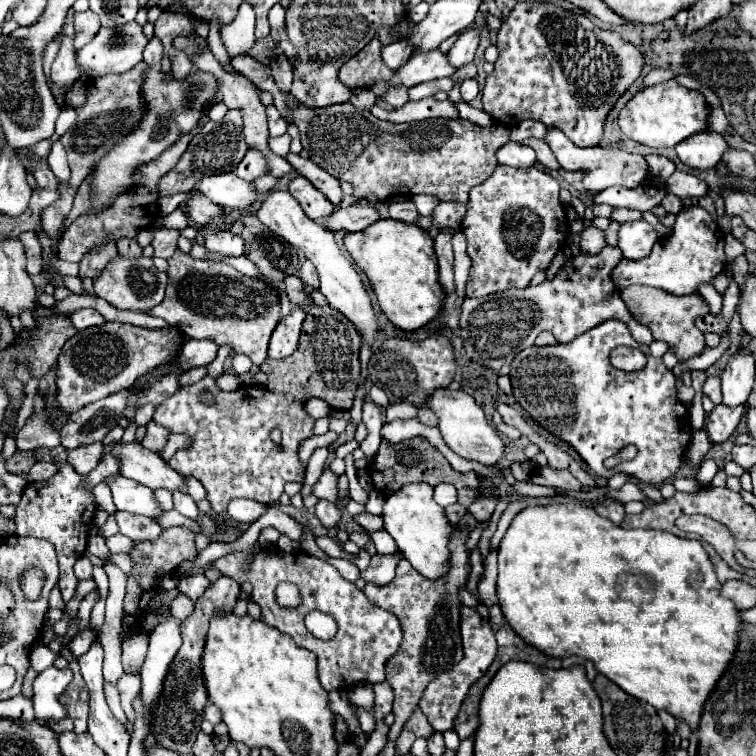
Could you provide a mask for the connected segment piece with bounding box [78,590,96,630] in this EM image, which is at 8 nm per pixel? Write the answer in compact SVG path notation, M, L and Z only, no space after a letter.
M94 590L94 592L90 592L90 594L82 600L82 604L80 604L80 610L78 610L78 620L80 620L80 624L84 624L84 626L80 626L80 630L86 630L86 628L88 628L88 622L90 622L90 612L92 612L94 604L96 604L96 590Z

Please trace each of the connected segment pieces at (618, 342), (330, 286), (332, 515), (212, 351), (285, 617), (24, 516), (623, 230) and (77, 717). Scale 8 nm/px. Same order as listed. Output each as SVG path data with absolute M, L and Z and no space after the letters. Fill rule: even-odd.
M606 320L604 324L576 336L568 344L526 348L512 362L510 378L512 378L514 396L536 424L540 424L544 430L558 436L566 444L570 444L596 476L608 480L614 474L622 472L640 482L658 486L674 478L678 470L682 468L682 460L692 438L690 426L688 426L688 408L680 404L676 396L678 392L676 376L672 374L672 370L664 366L660 358L648 356L648 364L642 370L622 372L622 370L616 370L608 360L610 350L616 346L636 348L638 344L632 340L626 324L620 324L616 320ZM628 444L634 444L638 448L638 454L632 460L626 460L612 470L606 470L604 460L610 456L616 456Z
M270 190L266 194L266 200L260 204L258 212L256 212L258 220L268 226L276 236L284 238L286 242L290 242L292 246L296 246L298 250L304 252L304 256L316 266L318 274L320 274L320 292L324 294L324 298L328 300L328 304L342 312L352 324L354 328L360 332L362 336L362 342L364 344L374 344L376 336L378 336L378 320L376 320L376 314L374 314L374 308L372 308L372 300L364 288L364 282L354 266L352 260L348 260L342 250L338 248L336 240L334 240L334 234L328 232L324 226L320 226L318 222L310 220L300 204L288 194L288 192L280 192L280 190Z
M320 500L316 504L316 518L322 522L322 526L326 530L336 530L340 520L342 520L342 512L328 500Z
M188 340L182 346L182 354L178 356L176 368L182 372L188 372L198 366L208 366L216 358L216 342L212 340Z
M248 548L230 552L218 560L212 562L212 568L216 568L222 576L230 576L240 586L244 582L252 584L252 600L262 610L262 622L270 624L272 628L280 630L282 634L288 634L294 638L294 642L318 656L318 674L320 684L324 690L350 690L358 682L380 682L384 680L384 664L386 660L400 648L402 642L402 630L394 614L380 610L380 606L372 604L362 590L358 590L352 582L344 580L340 572L326 560L310 556L306 552L294 550L286 552L280 548ZM246 558L254 558L250 564L250 570L242 570L242 564ZM278 582L292 582L300 588L302 604L298 608L282 608L276 602L274 590ZM312 610L320 610L324 614L330 614L338 622L338 632L332 640L318 640L314 638L306 626L304 616Z
M68 464L60 468L56 476L52 476L46 482L32 482L22 492L22 500L16 506L14 524L18 536L32 536L48 540L58 554L58 566L60 566L60 580L58 588L62 592L64 602L70 602L70 598L76 592L78 578L74 576L74 562L82 556L84 546L90 536L90 522L94 520L94 496L92 490L84 488L86 476L76 474ZM78 538L78 540L76 540ZM78 542L78 544L76 544Z
M644 220L622 224L618 236L620 236L618 246L620 246L624 258L628 258L628 260L646 258L652 252L654 242L659 239L656 230Z
M66 646L62 648L60 654L70 662L70 670L74 672L74 680L68 686L68 690L64 690L64 694L60 696L60 702L64 704L64 708L68 708L68 716L74 722L74 732L84 734L88 730L88 724L86 724L88 722L88 690L78 670L78 662L72 658Z

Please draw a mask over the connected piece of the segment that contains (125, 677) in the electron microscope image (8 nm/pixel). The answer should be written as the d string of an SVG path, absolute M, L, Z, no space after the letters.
M122 674L122 678L118 680L118 690L120 690L120 698L122 698L122 708L126 712L126 718L130 722L134 722L134 712L132 712L132 700L136 698L138 690L140 690L140 676L134 674Z

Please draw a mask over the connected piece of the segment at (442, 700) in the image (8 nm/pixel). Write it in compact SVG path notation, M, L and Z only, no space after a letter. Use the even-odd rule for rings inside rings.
M460 606L460 634L462 634L462 644L464 644L464 658L452 670L436 676L426 686L424 696L420 698L420 710L426 714L430 726L438 732L446 732L446 730L454 728L454 720L458 716L464 696L468 694L470 686L484 676L484 672L490 668L492 660L496 658L494 630L490 628L490 622L486 618L482 618L474 608Z

